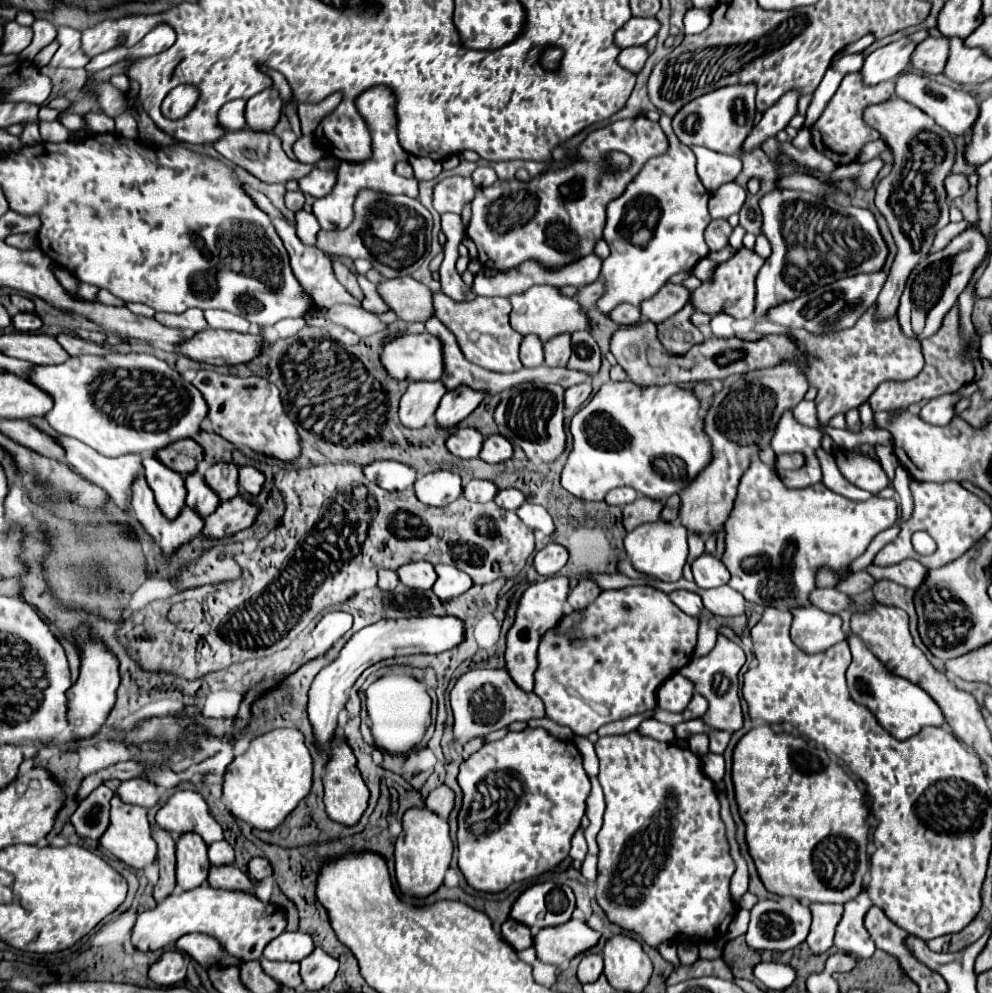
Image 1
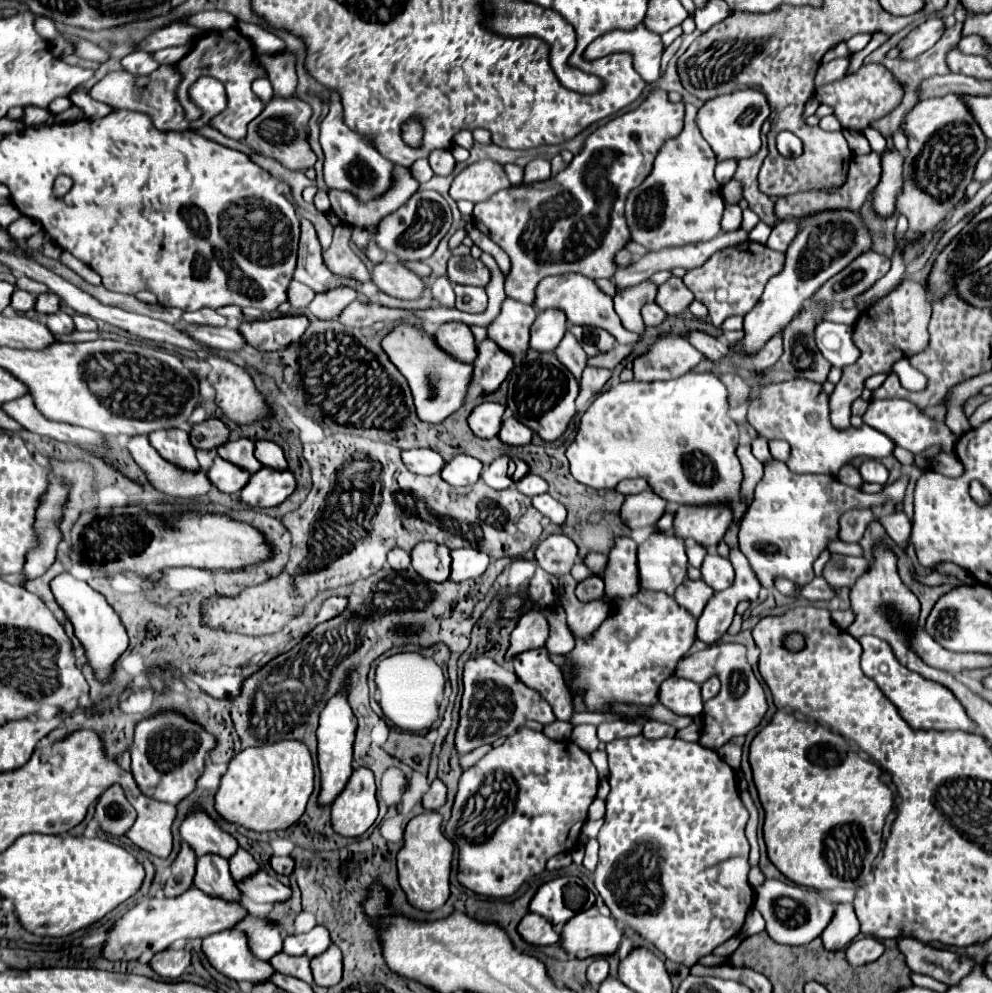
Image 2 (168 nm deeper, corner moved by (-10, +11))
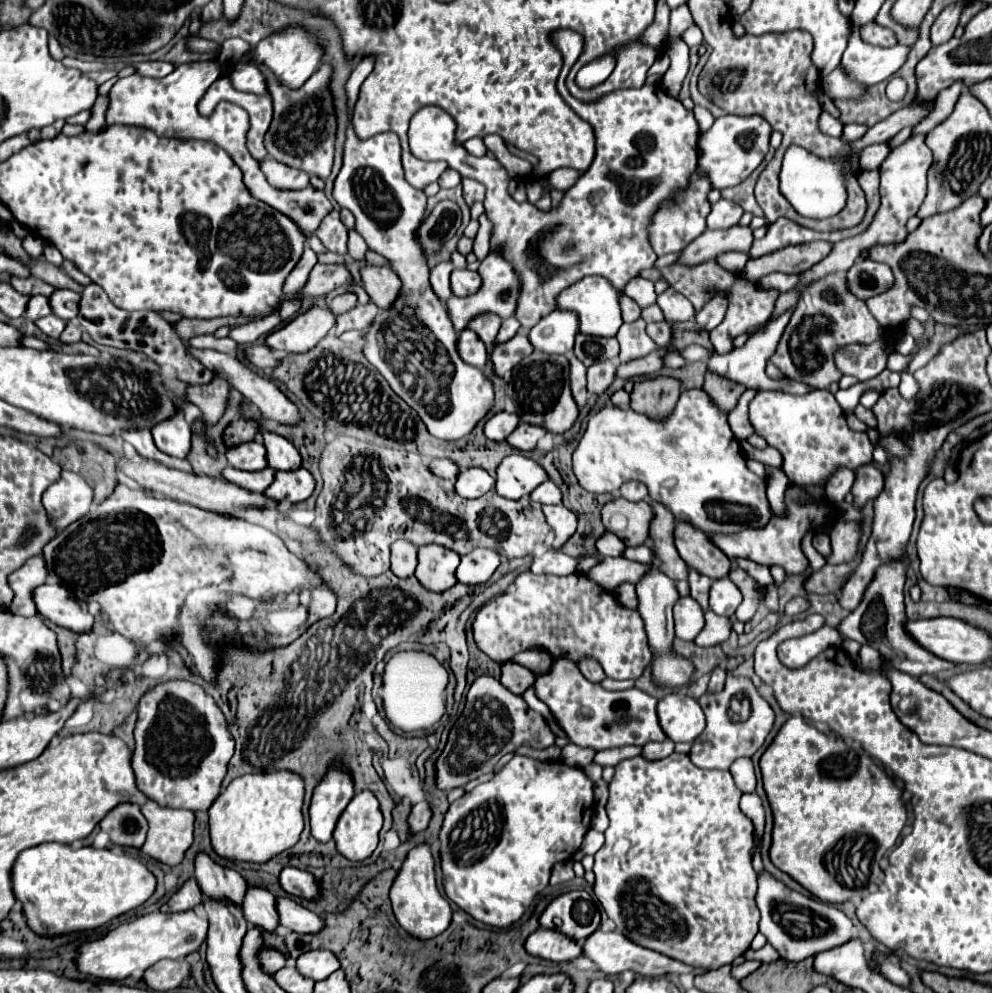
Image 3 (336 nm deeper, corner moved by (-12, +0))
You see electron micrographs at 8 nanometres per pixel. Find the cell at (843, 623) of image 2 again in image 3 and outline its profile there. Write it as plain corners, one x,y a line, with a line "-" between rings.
906,559
882,565
876,571
874,581
866,589
858,609
854,609
846,619
842,619
838,629
842,629
842,635
848,639
876,647
894,669
908,673
912,677
920,677
924,673
936,675
940,671
954,669
950,661
944,661
930,651
924,651
920,643
914,643
914,639
910,639
910,633
906,631
908,617
904,611
904,579
906,579

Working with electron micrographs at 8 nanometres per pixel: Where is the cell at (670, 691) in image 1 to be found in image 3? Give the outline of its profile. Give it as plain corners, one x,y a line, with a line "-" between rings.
668,693
658,701
658,719
666,737
674,743
692,743
704,731
704,711
698,701
686,693

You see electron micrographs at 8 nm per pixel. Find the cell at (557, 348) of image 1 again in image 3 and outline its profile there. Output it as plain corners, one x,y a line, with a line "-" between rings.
570,355
570,387
572,387
572,395
578,403
578,407
584,407
588,393
586,393
586,365
578,363
576,355

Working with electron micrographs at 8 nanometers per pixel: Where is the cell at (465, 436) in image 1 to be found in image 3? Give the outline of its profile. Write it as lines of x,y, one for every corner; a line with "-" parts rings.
500,411
496,413
494,417
490,417
484,425
484,435
490,439
490,441
504,441
518,425
518,415
514,413
506,413
506,411

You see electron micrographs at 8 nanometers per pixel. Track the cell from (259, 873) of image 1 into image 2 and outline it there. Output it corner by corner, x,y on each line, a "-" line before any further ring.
272,856
270,858
270,866
276,874
284,874
284,876
290,876
292,870
294,870
294,860
290,856
286,858
280,858
280,856

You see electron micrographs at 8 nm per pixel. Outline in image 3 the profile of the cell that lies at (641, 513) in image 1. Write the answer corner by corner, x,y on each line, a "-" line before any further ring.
622,497
606,503
602,509
604,527
618,535
628,547
642,545
650,537
650,521
654,517
654,509
646,501
626,501

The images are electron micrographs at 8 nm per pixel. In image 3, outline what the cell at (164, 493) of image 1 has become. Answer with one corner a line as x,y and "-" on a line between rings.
182,411
176,413
166,423
160,423
152,429
156,447
170,457
184,457
190,453
190,425
184,421

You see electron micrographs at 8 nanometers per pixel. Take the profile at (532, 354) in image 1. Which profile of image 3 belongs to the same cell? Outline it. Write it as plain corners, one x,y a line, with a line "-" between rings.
552,311
528,331
530,343
548,355
568,355
578,333
578,317
572,311

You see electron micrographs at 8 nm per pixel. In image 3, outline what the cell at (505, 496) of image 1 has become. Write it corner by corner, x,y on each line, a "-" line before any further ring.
546,481
546,483
538,485
532,491
530,499
536,501
536,503
542,503
542,505
558,505
562,501
562,493
560,493
560,489
552,481

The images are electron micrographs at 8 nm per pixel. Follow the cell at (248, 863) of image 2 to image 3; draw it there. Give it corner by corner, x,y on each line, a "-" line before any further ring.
248,885
246,887
246,903
242,903
242,911
244,911
248,923
268,929
268,931
278,929
276,899
268,889
264,889
260,885

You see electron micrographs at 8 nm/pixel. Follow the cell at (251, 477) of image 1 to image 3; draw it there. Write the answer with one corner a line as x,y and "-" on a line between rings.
264,433
264,447
266,447
266,461
268,467
276,471
294,471
300,467
300,455
294,445
276,433

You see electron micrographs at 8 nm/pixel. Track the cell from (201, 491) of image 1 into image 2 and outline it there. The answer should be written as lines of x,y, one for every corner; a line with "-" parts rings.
216,456
214,464
210,466
208,470
208,478
210,482
220,490
220,492
228,492
228,494
234,494
234,492
240,492
240,488
246,486
246,482
250,480
250,472
236,466
236,464
230,464
228,460

